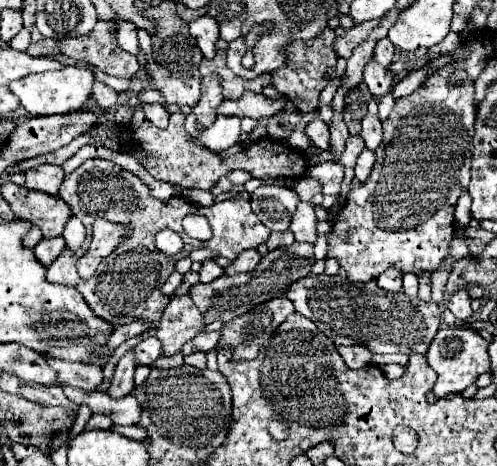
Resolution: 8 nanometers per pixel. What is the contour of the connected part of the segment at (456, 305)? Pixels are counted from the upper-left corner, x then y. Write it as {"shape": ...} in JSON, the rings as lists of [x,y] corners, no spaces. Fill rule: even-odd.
{"shape":[[[458,290],[456,294],[452,294],[446,302],[446,308],[458,318],[458,320],[466,320],[468,316],[472,316],[472,308],[470,308],[470,296],[466,290]]]}

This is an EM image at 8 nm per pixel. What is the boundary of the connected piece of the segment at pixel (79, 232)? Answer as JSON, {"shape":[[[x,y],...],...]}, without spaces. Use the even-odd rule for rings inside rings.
{"shape":[[[70,216],[70,220],[64,226],[62,236],[66,240],[66,248],[72,248],[72,250],[80,248],[82,242],[84,242],[84,224],[80,222],[80,218]]]}

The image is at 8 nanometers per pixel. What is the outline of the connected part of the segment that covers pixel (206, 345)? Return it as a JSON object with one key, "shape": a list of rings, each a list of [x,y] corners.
{"shape":[[[202,332],[202,334],[198,334],[196,338],[192,338],[190,342],[186,342],[186,346],[184,346],[180,352],[186,356],[186,354],[192,354],[192,352],[196,352],[196,350],[202,350],[202,352],[214,350],[220,338],[222,338],[220,332]]]}

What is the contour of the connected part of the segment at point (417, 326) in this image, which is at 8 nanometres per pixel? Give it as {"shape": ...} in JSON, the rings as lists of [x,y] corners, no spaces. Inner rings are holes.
{"shape":[[[328,274],[304,276],[288,288],[286,296],[294,302],[296,312],[312,320],[336,346],[362,344],[376,354],[426,354],[442,324],[436,302],[410,300],[404,292],[386,292],[374,280],[364,284]]]}

